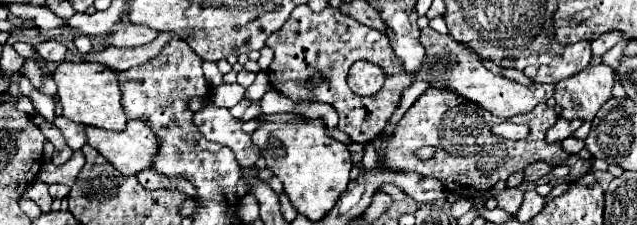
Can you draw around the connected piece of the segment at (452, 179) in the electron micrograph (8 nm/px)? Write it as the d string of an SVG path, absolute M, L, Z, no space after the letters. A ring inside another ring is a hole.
M427 89L419 97L419 101L399 119L393 133L383 139L383 133L373 139L375 151L379 155L381 167L389 171L415 171L425 177L439 179L447 191L455 191L465 199L473 199L477 195L487 193L497 181L507 179L515 171L523 171L527 165L535 161L545 161L551 165L563 165L569 157L559 143L547 143L545 133L557 121L555 109L547 103L537 105L531 113L515 115L510 119L501 119L487 113L479 105L447 91L447 89ZM509 121L529 125L531 133L521 141L507 141L491 135L491 127L495 123ZM423 145L433 145L435 157L429 161L421 161L415 157L415 151Z

